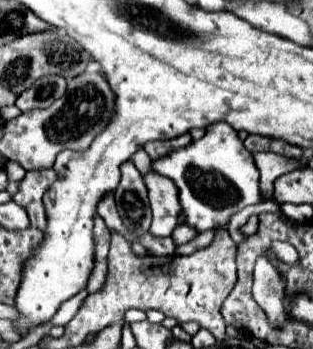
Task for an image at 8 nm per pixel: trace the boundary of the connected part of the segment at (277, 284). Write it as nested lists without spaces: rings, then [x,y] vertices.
[[[261,257],[255,265],[253,297],[263,307],[263,311],[269,313],[271,323],[275,323],[275,325],[283,323],[285,279],[265,257]]]

